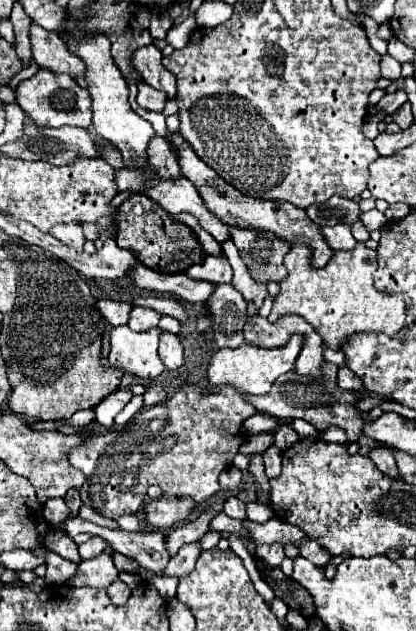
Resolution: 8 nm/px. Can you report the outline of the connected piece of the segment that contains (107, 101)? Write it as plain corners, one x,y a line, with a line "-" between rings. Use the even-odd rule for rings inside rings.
97,35
93,39
81,41
81,43
69,43
69,51
79,55
85,65
87,65
87,85
89,85
89,93
91,93
91,109
93,109
93,129
95,133
109,141
113,147
117,147
123,155
123,163
127,167
135,165
135,159
131,157
133,153
137,157
147,159
147,145
149,141
155,137
155,129
149,121
145,121
143,117
139,117
131,105
129,105
129,87
125,77
119,73
119,67
115,65
111,53
111,43
107,37

